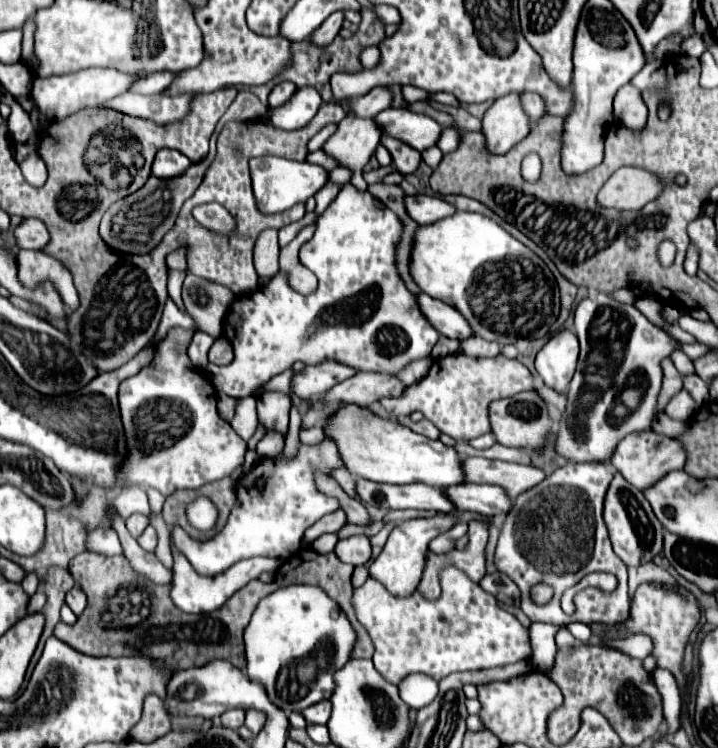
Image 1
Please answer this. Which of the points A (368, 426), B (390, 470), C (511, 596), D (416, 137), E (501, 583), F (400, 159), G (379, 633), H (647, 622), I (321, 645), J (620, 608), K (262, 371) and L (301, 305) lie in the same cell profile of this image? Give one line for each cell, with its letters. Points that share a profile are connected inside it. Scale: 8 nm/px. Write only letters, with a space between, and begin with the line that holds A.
A B
C E
D
F
G
H
I
J
K L

